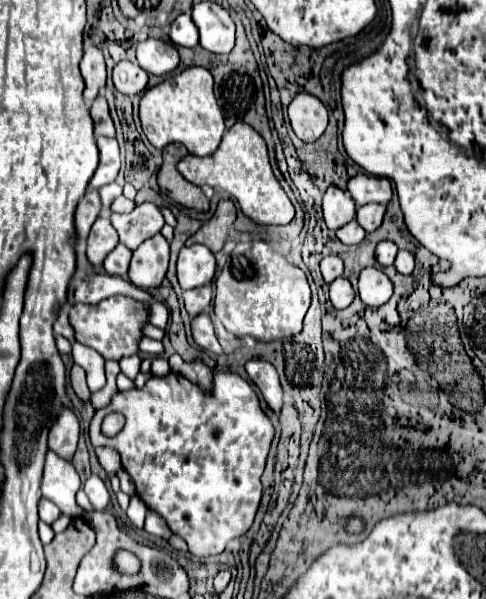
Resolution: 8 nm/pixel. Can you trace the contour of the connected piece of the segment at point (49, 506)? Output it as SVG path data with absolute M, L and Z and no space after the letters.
M41 499L39 501L39 517L41 517L41 521L51 525L59 517L59 507L55 503L51 503L49 499Z

